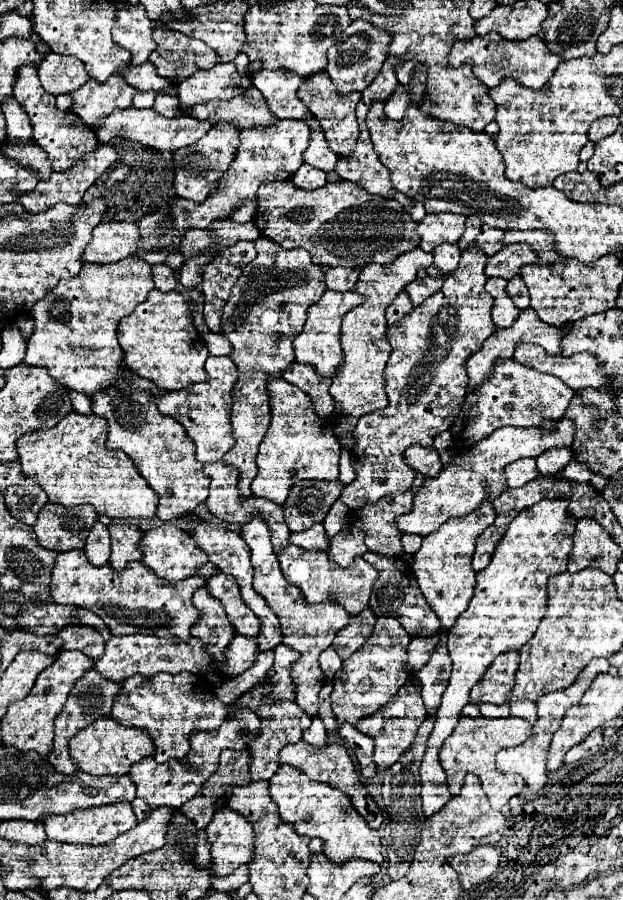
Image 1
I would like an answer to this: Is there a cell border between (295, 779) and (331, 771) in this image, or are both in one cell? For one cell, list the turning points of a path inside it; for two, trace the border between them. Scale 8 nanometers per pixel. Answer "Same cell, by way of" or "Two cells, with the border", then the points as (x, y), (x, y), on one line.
Two cells, with the border (280, 764), (295, 766), (296, 769), (302, 770), (311, 780), (328, 784), (344, 792), (351, 799), (355, 810), (362, 817)

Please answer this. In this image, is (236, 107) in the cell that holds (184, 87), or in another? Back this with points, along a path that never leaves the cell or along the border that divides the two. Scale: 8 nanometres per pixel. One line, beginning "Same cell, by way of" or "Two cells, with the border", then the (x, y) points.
Two cells, with the border (179, 106), (185, 109), (186, 107), (191, 108), (191, 106), (210, 101), (231, 100), (231, 98), (244, 94), (245, 90), (252, 85)

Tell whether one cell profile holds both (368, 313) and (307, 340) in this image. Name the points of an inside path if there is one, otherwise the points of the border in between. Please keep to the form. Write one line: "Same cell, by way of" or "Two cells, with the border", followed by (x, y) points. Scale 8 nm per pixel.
Two cells, with the border (340, 369), (343, 365), (343, 349), (340, 341), (343, 318), (351, 310), (354, 310), (364, 302), (364, 296), (355, 292), (354, 289)

